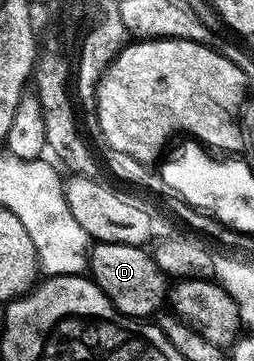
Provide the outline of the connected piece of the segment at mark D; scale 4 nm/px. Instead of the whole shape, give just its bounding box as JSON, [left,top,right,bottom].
[88,241,168,320]

